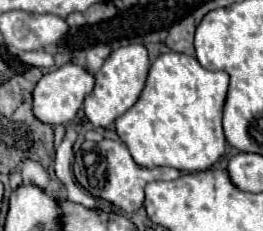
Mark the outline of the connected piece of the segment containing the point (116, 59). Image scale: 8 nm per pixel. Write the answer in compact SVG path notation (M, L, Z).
M131 44L131 46L123 46L123 48L113 50L111 56L101 66L101 70L95 74L93 92L83 102L83 110L85 110L87 120L95 128L109 128L121 114L125 114L139 100L143 86L145 86L147 70L149 70L149 58L147 58L145 46Z

